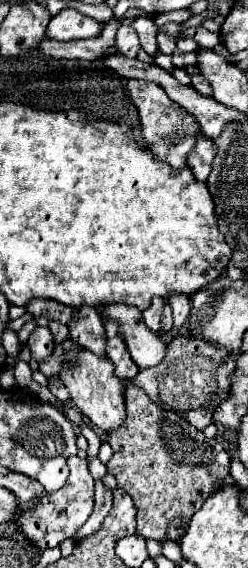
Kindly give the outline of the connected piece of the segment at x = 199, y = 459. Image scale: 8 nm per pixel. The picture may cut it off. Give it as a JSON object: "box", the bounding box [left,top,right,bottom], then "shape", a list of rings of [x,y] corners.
{"box":[106,381,230,541],"shape":[[[126,381],[126,411],[128,411],[128,417],[124,425],[108,433],[108,443],[114,449],[114,455],[108,461],[106,469],[108,469],[108,475],[114,475],[114,479],[118,481],[118,487],[124,489],[136,505],[136,521],[138,521],[136,533],[144,539],[168,541],[166,525],[170,525],[172,519],[182,519],[182,533],[188,529],[192,515],[208,499],[208,491],[214,493],[218,489],[218,483],[226,475],[230,475],[230,457],[216,439],[208,439],[202,431],[198,431],[178,413],[158,407],[132,381]]]}

